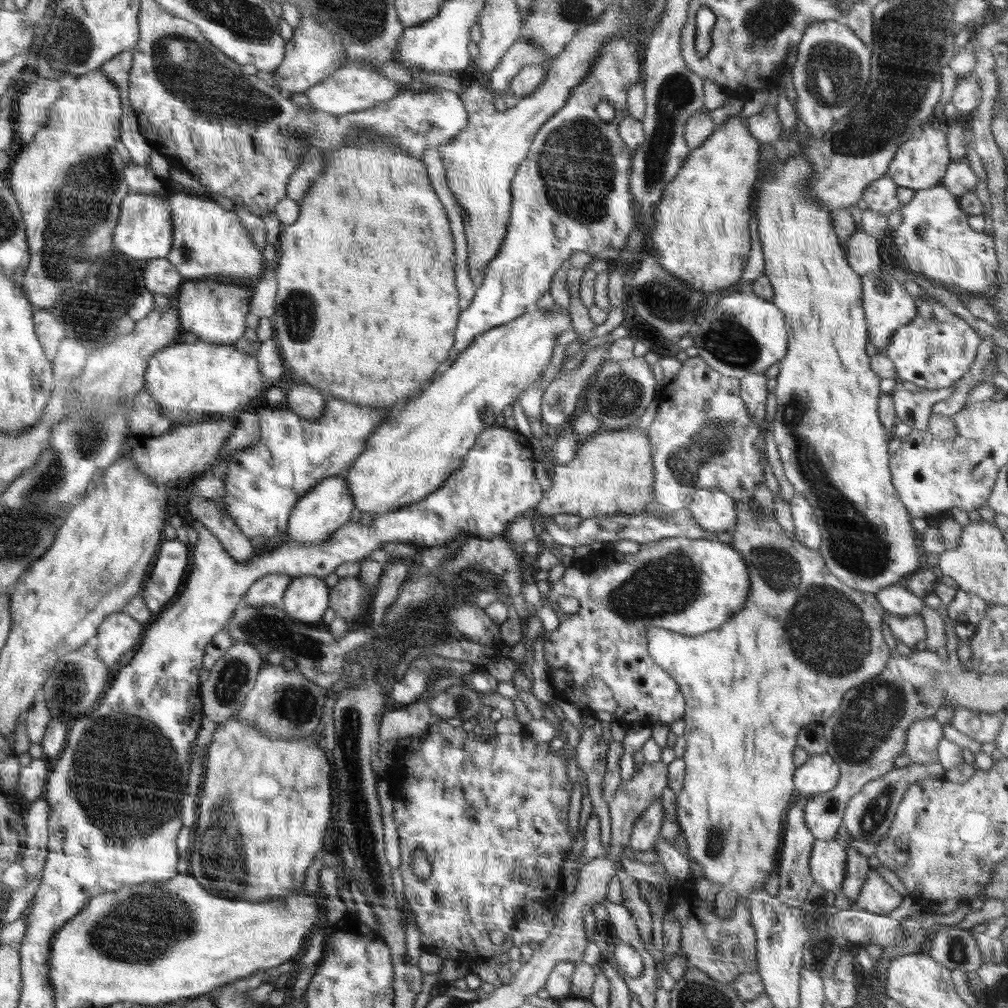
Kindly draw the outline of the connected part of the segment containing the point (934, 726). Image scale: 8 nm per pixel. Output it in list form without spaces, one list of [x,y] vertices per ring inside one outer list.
[[[926,718],[926,720],[916,720],[906,733],[907,739],[902,754],[908,758],[911,763],[930,764],[938,760],[938,748],[940,740],[944,739],[943,726],[934,718]]]

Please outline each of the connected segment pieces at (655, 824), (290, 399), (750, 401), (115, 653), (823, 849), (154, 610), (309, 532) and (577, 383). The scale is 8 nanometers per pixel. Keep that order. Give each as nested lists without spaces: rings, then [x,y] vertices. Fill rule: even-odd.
[[[655,799],[655,802],[644,810],[639,819],[631,826],[629,847],[634,852],[646,852],[653,848],[663,823],[661,802],[659,799]]]
[[[308,383],[289,384],[285,393],[285,405],[292,412],[306,420],[318,420],[324,412],[323,394]]]
[[[752,373],[740,379],[740,396],[744,400],[753,421],[759,426],[763,423],[766,410],[766,375]]]
[[[122,612],[108,616],[93,641],[99,659],[110,668],[118,662],[118,658],[122,658],[126,650],[138,644],[140,634],[142,626],[130,614]]]
[[[815,839],[809,858],[809,869],[816,885],[832,892],[841,890],[847,871],[845,849],[834,839]]]
[[[177,538],[163,539],[159,545],[141,596],[152,614],[157,616],[176,596],[189,571],[191,553],[190,545]]]
[[[344,475],[324,478],[298,500],[298,504],[289,514],[287,532],[284,535],[286,538],[297,540],[300,544],[321,543],[329,539],[330,535],[346,521],[350,521],[354,509]]]
[[[603,342],[592,348],[577,370],[559,374],[546,387],[541,402],[541,415],[549,432],[554,434],[569,424],[571,416],[577,412],[579,396],[589,384],[589,378],[609,359],[610,344]]]

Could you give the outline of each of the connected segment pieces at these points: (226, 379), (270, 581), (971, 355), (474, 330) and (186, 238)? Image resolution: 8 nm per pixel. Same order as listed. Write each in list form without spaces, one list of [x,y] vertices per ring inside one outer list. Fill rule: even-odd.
[[[200,340],[192,342],[192,344],[176,341],[174,344],[155,352],[148,361],[144,377],[145,387],[161,404],[161,411],[171,420],[172,426],[187,424],[188,421],[190,422],[193,412],[196,414],[219,412],[222,415],[235,415],[241,411],[243,406],[256,402],[258,396],[261,396],[267,389],[255,356],[240,352],[233,344],[217,345]]]
[[[266,575],[250,585],[248,592],[241,598],[240,605],[262,606],[263,604],[277,604],[282,600],[286,587],[294,580],[292,575]]]
[[[936,299],[915,300],[918,314],[906,326],[898,328],[886,343],[884,353],[895,364],[897,376],[903,381],[912,382],[922,389],[949,389],[960,380],[974,362],[977,348],[983,338],[964,321],[940,301]]]
[[[614,35],[609,38],[609,41],[605,42],[605,46],[602,45],[596,60],[592,63],[590,70],[586,73],[586,76],[582,79],[582,84],[578,88],[574,88],[570,92],[570,96],[566,104],[553,114],[541,127],[540,130],[536,131],[533,141],[531,142],[528,154],[526,158],[520,163],[516,174],[514,175],[511,191],[513,194],[513,199],[511,202],[511,213],[509,216],[508,229],[506,229],[506,235],[498,254],[489,262],[486,269],[486,274],[484,274],[484,279],[482,280],[482,285],[477,288],[475,295],[472,299],[472,303],[465,310],[461,310],[456,328],[454,333],[454,346],[444,362],[443,367],[447,368],[450,363],[452,363],[457,356],[466,350],[472,343],[473,340],[480,334],[490,330],[491,328],[496,328],[501,324],[506,324],[507,322],[512,322],[515,318],[522,316],[530,308],[536,306],[538,300],[542,298],[542,295],[549,290],[551,287],[551,279],[554,273],[561,268],[561,266],[569,260],[570,256],[574,252],[586,252],[590,255],[600,254],[604,250],[616,250],[620,251],[627,240],[629,239],[628,234],[634,231],[634,224],[636,219],[636,210],[633,206],[633,196],[630,194],[629,180],[631,173],[631,157],[632,153],[628,150],[622,137],[619,135],[618,127],[622,122],[622,119],[630,115],[628,111],[628,90],[630,86],[638,84],[640,82],[640,60],[638,59],[638,47],[640,43],[638,42],[636,35]],[[600,102],[608,102],[610,106],[614,106],[615,117],[611,121],[603,121],[596,114],[595,108]]]
[[[169,190],[167,202],[172,219],[172,248],[166,258],[184,280],[221,279],[253,284],[263,275],[266,261],[248,237],[243,222],[233,210],[226,210],[213,198],[190,191]]]

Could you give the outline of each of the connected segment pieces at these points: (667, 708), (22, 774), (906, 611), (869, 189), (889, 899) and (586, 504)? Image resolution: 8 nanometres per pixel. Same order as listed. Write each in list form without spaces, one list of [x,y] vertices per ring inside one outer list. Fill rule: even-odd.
[[[670,537],[661,538],[656,542],[641,543],[638,552],[627,555],[614,555],[611,553],[611,547],[603,548],[600,551],[590,551],[587,555],[589,560],[589,570],[566,567],[565,574],[557,582],[551,583],[549,592],[549,604],[552,607],[552,613],[559,618],[559,625],[553,632],[544,630],[544,652],[545,661],[548,665],[549,680],[556,698],[571,702],[582,713],[594,715],[599,711],[609,712],[614,720],[621,722],[625,726],[637,725],[642,728],[653,727],[654,725],[669,725],[671,722],[682,718],[685,714],[685,698],[683,697],[681,688],[678,683],[660,666],[656,664],[647,651],[647,630],[649,627],[664,627],[672,632],[679,632],[686,636],[698,636],[705,632],[720,628],[729,618],[732,618],[746,604],[746,599],[750,590],[750,576],[746,570],[746,564],[740,552],[738,552],[731,544],[724,544],[718,540],[708,540],[707,538],[689,539],[686,537]],[[562,596],[570,596],[576,598],[580,603],[578,612],[567,614],[558,606],[558,600]]]
[[[45,758],[32,759],[30,764],[19,770],[16,789],[20,790],[28,802],[33,803],[45,792],[48,775]]]
[[[890,586],[875,592],[878,604],[885,610],[886,614],[894,615],[918,615],[924,606],[924,598],[914,595],[902,586]]]
[[[886,174],[866,187],[862,199],[866,201],[870,210],[888,217],[899,205],[897,188],[898,186],[891,176]]]
[[[872,868],[860,889],[855,905],[869,912],[884,915],[900,906],[903,896],[884,881],[876,868]]]
[[[637,426],[618,431],[599,431],[581,442],[571,462],[552,467],[554,484],[543,494],[534,516],[521,516],[510,523],[503,534],[505,539],[522,547],[535,536],[532,524],[536,516],[575,514],[589,519],[598,515],[642,513],[646,503],[652,501],[654,484],[652,454],[644,432]]]

